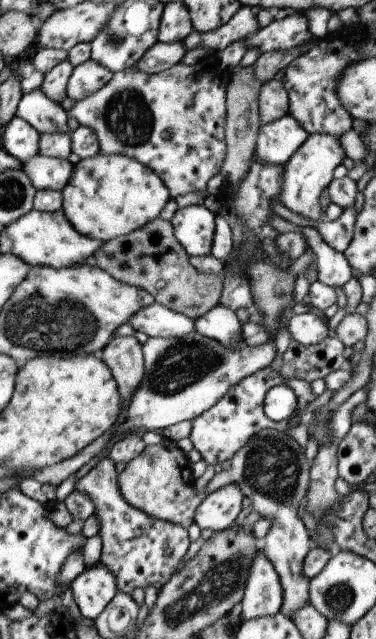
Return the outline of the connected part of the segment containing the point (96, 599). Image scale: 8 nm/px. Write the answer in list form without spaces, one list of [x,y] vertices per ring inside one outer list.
[[[101,564],[83,569],[69,584],[80,616],[93,620],[115,596],[115,577]]]

